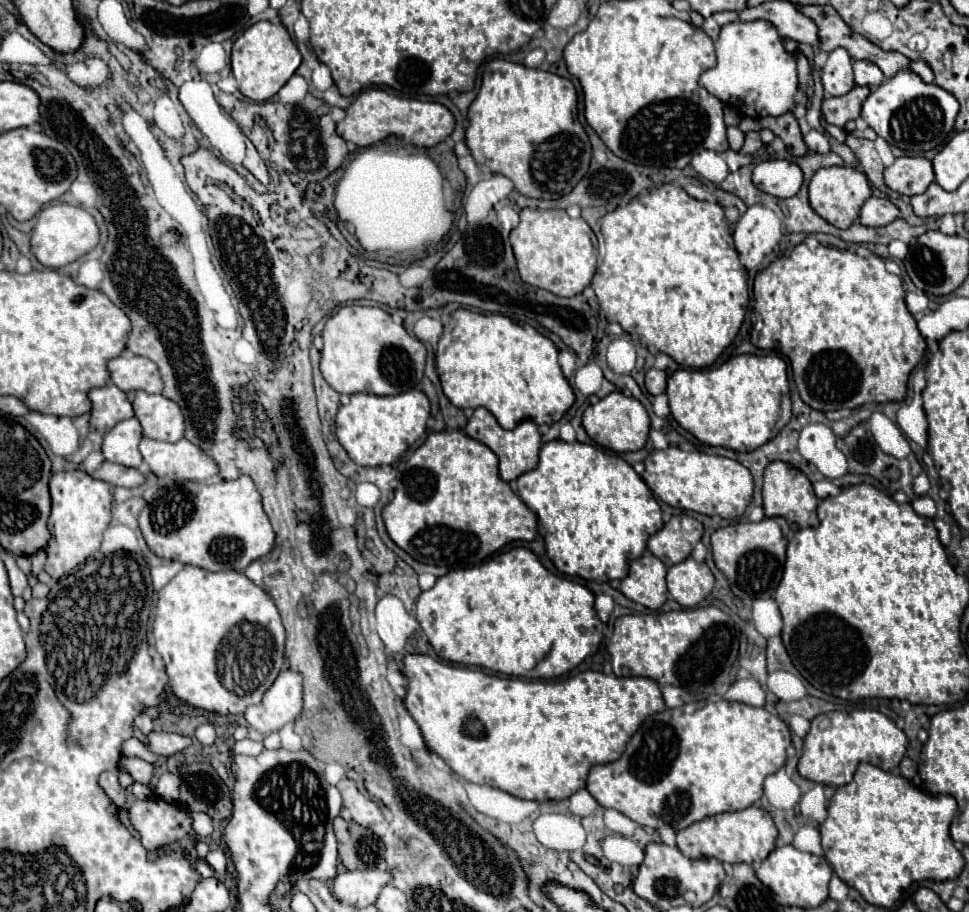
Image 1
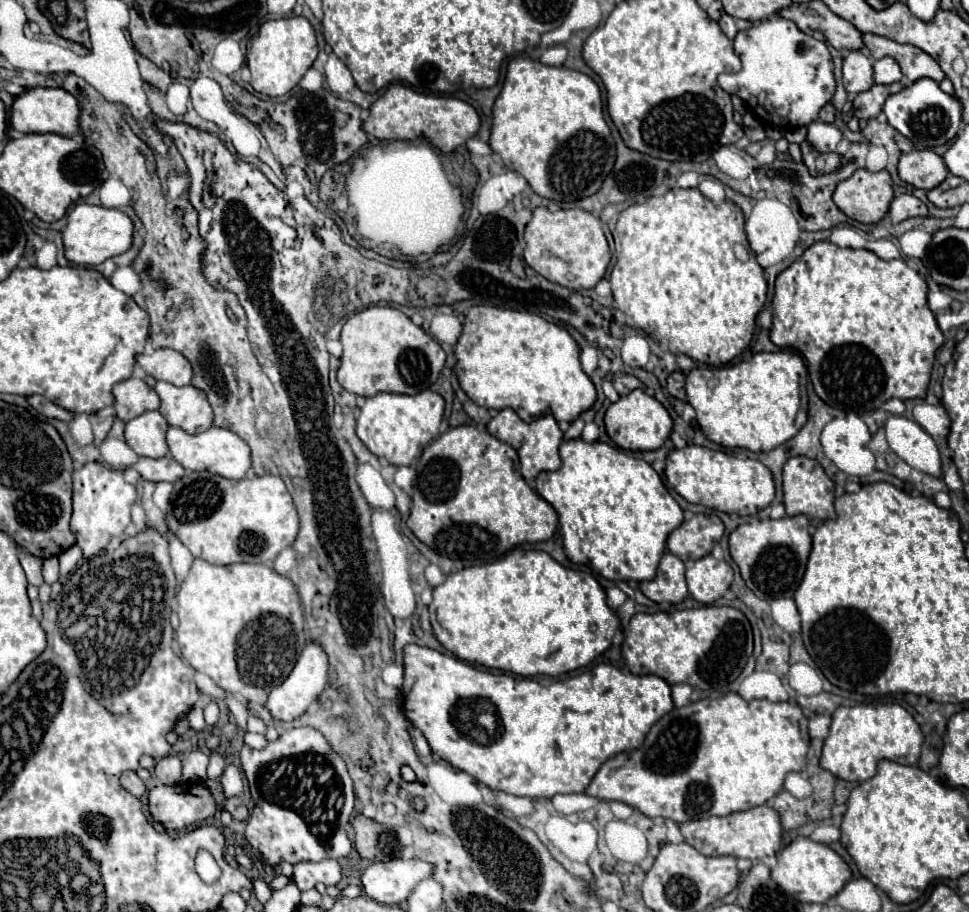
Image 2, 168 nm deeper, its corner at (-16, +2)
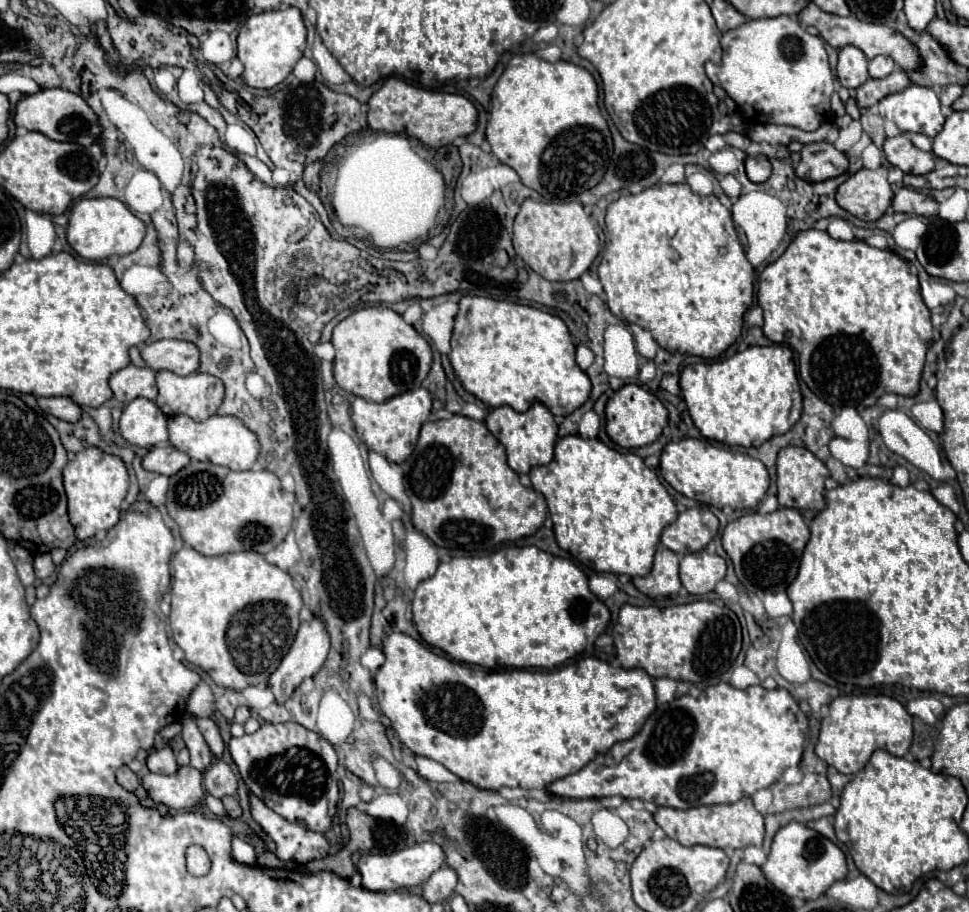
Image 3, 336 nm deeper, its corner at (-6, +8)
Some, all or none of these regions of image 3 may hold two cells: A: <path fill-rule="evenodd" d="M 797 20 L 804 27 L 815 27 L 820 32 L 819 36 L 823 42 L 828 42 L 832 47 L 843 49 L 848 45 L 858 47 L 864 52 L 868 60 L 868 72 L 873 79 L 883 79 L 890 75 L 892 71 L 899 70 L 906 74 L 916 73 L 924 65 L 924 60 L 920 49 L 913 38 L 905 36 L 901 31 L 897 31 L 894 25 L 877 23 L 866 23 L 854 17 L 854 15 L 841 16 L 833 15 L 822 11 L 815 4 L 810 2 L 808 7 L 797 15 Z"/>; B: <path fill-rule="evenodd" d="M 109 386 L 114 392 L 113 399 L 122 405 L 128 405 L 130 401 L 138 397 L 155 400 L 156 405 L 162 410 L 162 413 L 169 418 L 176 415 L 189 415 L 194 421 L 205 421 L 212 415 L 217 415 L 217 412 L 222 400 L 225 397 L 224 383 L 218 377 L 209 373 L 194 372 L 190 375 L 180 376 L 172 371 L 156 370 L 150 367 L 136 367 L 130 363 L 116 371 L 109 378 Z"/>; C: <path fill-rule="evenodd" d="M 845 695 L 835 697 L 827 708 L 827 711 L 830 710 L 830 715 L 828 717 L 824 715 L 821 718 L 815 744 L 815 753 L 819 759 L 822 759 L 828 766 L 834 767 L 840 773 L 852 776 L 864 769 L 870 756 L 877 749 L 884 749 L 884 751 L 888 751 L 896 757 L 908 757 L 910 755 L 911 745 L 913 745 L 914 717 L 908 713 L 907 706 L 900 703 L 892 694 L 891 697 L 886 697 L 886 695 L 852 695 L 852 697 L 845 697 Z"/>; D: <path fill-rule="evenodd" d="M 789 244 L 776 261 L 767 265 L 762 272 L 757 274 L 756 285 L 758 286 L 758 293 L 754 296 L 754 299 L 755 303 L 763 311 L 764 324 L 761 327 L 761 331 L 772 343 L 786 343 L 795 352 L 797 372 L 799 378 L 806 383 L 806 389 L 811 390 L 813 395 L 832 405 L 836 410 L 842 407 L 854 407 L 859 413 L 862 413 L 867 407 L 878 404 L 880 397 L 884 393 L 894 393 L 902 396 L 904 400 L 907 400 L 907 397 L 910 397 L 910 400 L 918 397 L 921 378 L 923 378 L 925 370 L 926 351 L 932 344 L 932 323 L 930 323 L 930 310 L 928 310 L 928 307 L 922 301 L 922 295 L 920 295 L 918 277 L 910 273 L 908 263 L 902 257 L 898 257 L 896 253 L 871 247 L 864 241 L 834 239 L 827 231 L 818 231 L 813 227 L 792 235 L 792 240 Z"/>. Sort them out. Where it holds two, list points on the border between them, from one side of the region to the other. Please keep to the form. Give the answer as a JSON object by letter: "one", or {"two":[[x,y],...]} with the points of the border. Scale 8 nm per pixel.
{"A":{"two":[[869,59],[878,54],[884,54],[890,57],[897,67]]},"B":{"two":[[157,372],[155,374],[156,399]]},"C":"one","D":"one"}

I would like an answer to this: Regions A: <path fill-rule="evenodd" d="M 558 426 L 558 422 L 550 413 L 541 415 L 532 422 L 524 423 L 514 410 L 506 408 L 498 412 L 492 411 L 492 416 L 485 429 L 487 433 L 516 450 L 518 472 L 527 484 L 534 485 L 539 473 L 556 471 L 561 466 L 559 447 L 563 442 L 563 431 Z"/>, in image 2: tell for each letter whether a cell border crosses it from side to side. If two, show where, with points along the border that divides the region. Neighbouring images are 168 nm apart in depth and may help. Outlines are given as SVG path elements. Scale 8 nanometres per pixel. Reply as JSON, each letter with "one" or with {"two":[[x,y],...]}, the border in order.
{"A":"one"}

